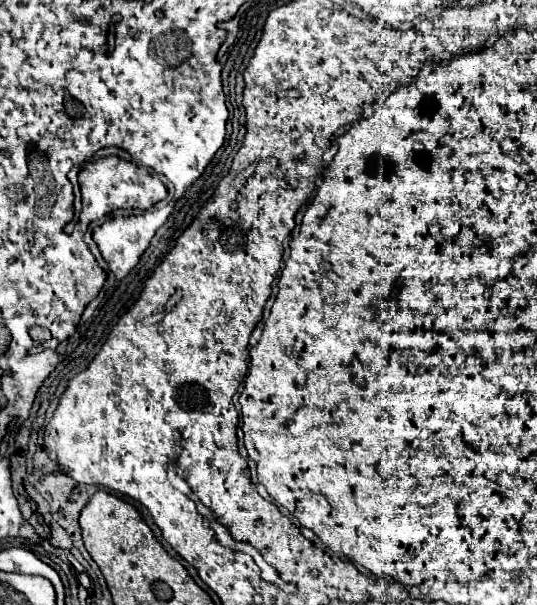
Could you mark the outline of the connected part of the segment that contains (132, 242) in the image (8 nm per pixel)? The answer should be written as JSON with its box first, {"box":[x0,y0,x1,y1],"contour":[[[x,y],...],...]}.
{"box":[92,214,164,280],"contour":[[[140,214],[140,216],[116,216],[112,220],[106,220],[101,226],[95,228],[92,232],[93,240],[98,248],[102,258],[106,260],[108,268],[114,272],[116,280],[122,280],[140,260],[144,250],[148,248],[152,236],[156,230],[164,224],[162,216],[154,214]]]}

